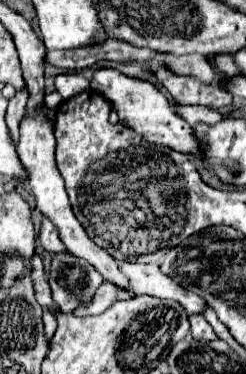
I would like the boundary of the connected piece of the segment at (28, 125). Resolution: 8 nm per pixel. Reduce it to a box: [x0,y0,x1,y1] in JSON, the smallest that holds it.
[18,103,130,289]

